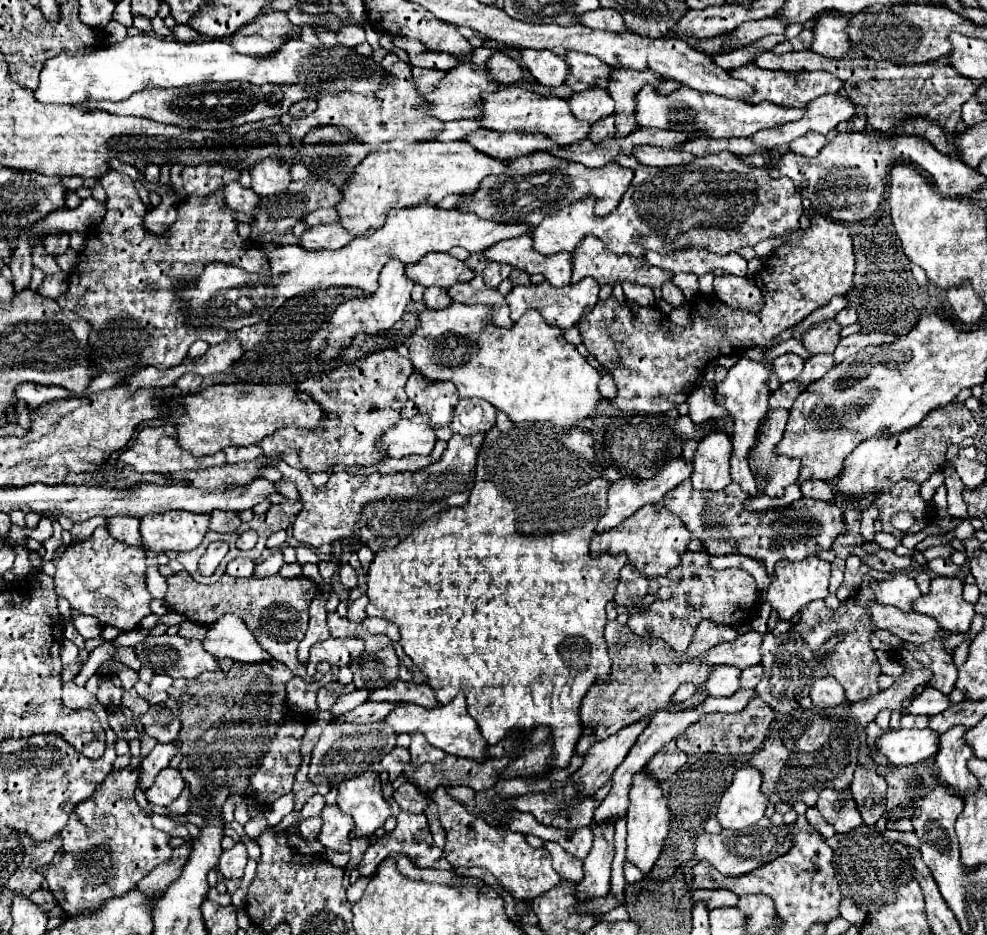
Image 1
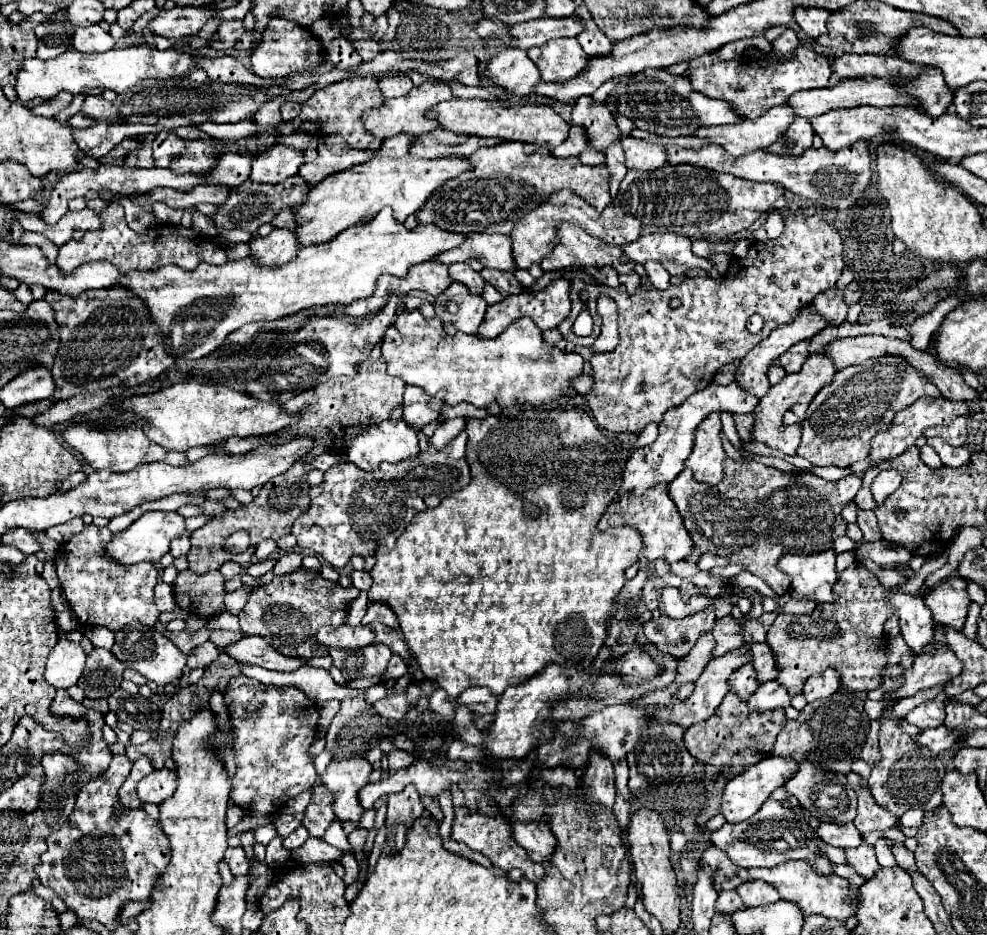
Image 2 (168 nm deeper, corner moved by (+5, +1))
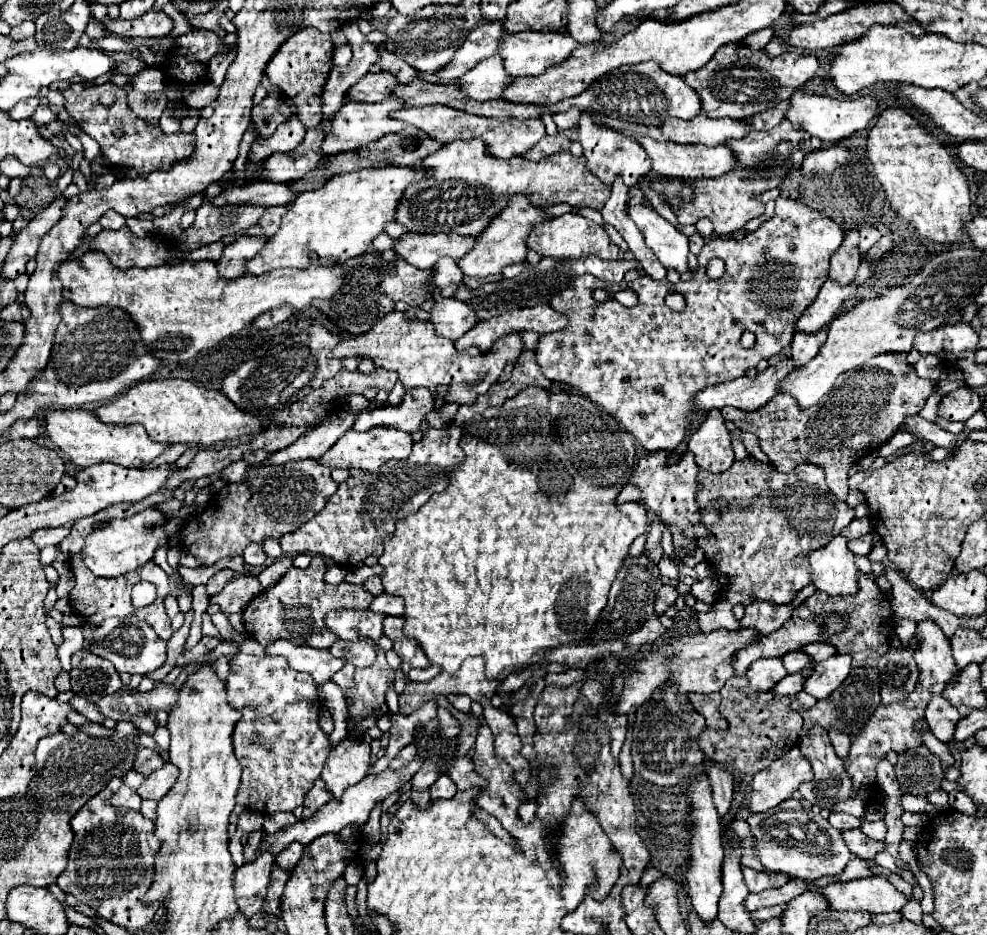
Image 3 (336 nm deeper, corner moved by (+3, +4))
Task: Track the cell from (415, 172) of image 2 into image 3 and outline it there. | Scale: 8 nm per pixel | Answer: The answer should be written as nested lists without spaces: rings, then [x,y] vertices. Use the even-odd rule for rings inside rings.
[[[399,165],[369,167],[369,169],[333,175],[331,179],[327,179],[323,183],[323,187],[305,191],[299,195],[299,199],[295,199],[295,203],[289,207],[287,215],[283,217],[279,231],[267,241],[263,251],[259,255],[255,255],[255,259],[251,259],[251,263],[247,265],[247,273],[259,275],[259,273],[265,273],[265,271],[271,271],[277,267],[293,267],[293,269],[307,267],[307,259],[309,259],[311,251],[315,251],[325,261],[339,261],[339,259],[347,261],[351,257],[365,253],[369,249],[369,243],[379,233],[385,231],[385,225],[395,221],[395,213],[397,213],[397,207],[399,207],[399,201],[401,201],[405,189],[409,185],[415,185],[415,183],[427,179],[429,175],[431,175],[431,171],[417,169],[417,167],[399,167]]]

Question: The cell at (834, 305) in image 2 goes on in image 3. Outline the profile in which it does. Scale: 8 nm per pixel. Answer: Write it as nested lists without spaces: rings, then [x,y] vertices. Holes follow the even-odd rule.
[[[851,231],[845,237],[845,241],[841,243],[841,247],[835,251],[835,255],[831,257],[829,281],[835,281],[839,285],[849,285],[855,281],[855,275],[857,275],[857,269],[861,263],[857,243],[859,243],[859,233]]]

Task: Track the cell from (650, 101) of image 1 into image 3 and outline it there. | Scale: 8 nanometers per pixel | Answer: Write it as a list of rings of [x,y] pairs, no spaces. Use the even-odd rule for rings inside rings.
[[[647,61],[639,65],[623,65],[615,71],[609,71],[609,75],[603,75],[603,79],[595,81],[593,87],[583,91],[577,97],[565,99],[563,103],[557,103],[557,111],[565,111],[571,105],[579,105],[579,109],[595,109],[609,117],[619,117],[629,123],[641,123],[641,125],[655,125],[659,127],[663,119],[679,117],[679,119],[693,119],[701,113],[701,97],[695,89],[687,87],[685,79],[681,75],[667,75],[657,63]]]

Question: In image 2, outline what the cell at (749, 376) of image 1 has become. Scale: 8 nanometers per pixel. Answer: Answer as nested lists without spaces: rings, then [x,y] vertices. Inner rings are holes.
[[[807,306],[807,308],[801,310],[801,312],[797,312],[797,318],[793,318],[793,320],[787,322],[787,324],[777,326],[777,328],[769,334],[769,338],[761,340],[761,342],[741,360],[741,366],[739,366],[739,370],[737,370],[737,382],[739,382],[747,392],[755,394],[757,398],[763,398],[763,396],[767,394],[767,390],[769,390],[767,368],[769,368],[787,348],[791,348],[793,344],[797,344],[797,342],[801,342],[801,340],[813,338],[815,334],[819,334],[819,332],[825,330],[827,326],[829,326],[829,322],[825,322],[825,318],[821,318],[821,314],[817,314],[811,306]]]

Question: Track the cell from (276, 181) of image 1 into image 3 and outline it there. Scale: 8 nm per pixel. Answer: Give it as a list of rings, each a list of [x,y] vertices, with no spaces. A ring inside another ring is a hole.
[[[309,129],[303,143],[295,147],[295,151],[271,155],[267,163],[261,163],[259,179],[275,181],[275,183],[287,183],[301,179],[307,171],[315,169],[321,159],[321,143],[323,143],[323,131]]]

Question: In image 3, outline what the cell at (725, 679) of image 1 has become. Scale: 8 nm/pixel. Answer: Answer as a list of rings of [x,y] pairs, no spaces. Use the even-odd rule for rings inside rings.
[[[757,659],[747,671],[747,679],[757,691],[769,691],[785,675],[787,671],[779,663],[779,659]]]

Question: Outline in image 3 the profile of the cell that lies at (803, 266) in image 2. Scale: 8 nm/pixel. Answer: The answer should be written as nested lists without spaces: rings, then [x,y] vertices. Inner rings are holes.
[[[777,199],[775,215],[765,221],[757,231],[745,233],[743,239],[711,239],[699,253],[699,267],[691,281],[669,283],[667,279],[655,281],[649,275],[641,275],[633,283],[621,283],[619,287],[609,283],[599,283],[593,275],[581,275],[571,281],[569,287],[559,291],[551,299],[551,307],[569,315],[569,323],[563,331],[543,335],[535,349],[537,361],[543,375],[551,381],[563,381],[577,387],[593,403],[607,409],[647,451],[675,449],[683,431],[695,431],[707,413],[697,413],[693,407],[693,393],[703,387],[725,383],[745,375],[749,367],[755,367],[761,359],[777,355],[783,347],[791,343],[791,323],[799,319],[803,307],[815,299],[819,287],[827,281],[829,259],[843,243],[843,231],[825,215],[809,209],[807,205],[791,199]],[[713,257],[725,259],[725,273],[715,281],[709,279],[705,269],[707,261]],[[601,287],[607,293],[617,293],[621,289],[633,289],[639,295],[637,307],[623,307],[611,295],[609,301],[595,301],[591,291]],[[669,291],[679,291],[687,299],[683,313],[669,313],[665,307],[665,295]],[[743,331],[753,331],[757,343],[753,349],[743,349],[739,337]]]

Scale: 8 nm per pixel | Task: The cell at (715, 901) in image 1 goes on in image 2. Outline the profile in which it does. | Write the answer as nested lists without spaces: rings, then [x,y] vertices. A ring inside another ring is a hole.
[[[723,890],[717,898],[717,910],[719,912],[727,912],[727,914],[733,914],[737,910],[745,910],[747,906],[743,906],[741,902],[741,896],[735,892],[735,890]]]

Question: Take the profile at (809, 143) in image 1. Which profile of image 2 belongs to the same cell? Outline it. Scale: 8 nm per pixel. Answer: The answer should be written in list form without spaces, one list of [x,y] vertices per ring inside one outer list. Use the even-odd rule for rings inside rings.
[[[795,118],[793,126],[789,126],[789,130],[785,130],[785,134],[781,138],[777,138],[777,142],[773,142],[773,146],[769,146],[769,152],[801,156],[801,154],[805,154],[805,150],[811,148],[811,142],[813,142],[813,128],[811,128],[809,120]]]

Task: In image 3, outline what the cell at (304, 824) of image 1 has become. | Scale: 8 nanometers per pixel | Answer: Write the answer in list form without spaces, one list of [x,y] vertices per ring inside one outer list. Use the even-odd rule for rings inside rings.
[[[291,843],[291,845],[287,845],[287,847],[275,857],[275,861],[277,861],[277,865],[281,865],[283,869],[291,869],[293,865],[299,863],[301,853],[303,853],[303,845],[301,845],[301,843]]]

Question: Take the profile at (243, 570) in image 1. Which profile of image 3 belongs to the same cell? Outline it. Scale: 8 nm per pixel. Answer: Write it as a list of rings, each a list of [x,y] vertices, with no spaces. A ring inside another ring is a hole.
[[[221,569],[221,571],[217,571],[217,573],[207,581],[207,593],[209,593],[209,595],[221,593],[223,587],[225,587],[225,583],[231,581],[233,577],[235,577],[235,571],[231,571],[231,569]]]

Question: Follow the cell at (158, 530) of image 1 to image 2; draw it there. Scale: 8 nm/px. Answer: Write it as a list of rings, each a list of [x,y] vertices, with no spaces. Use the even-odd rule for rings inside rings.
[[[145,512],[141,518],[137,518],[129,528],[123,532],[113,534],[111,542],[105,546],[105,556],[113,558],[117,564],[137,564],[137,562],[157,562],[163,554],[169,552],[169,544],[175,536],[185,532],[185,518],[177,512]]]

